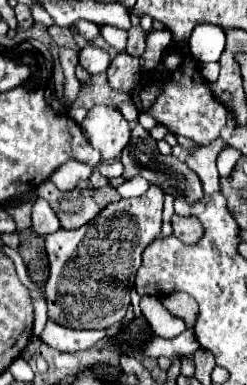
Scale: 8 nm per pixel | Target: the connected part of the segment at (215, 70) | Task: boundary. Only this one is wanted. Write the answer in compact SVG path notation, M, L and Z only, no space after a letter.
M210 62L202 64L201 74L208 83L215 82L219 77L220 65L218 62Z

